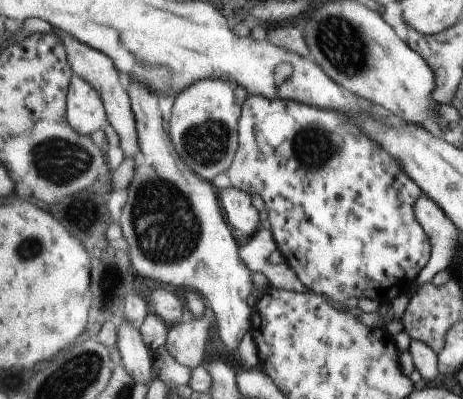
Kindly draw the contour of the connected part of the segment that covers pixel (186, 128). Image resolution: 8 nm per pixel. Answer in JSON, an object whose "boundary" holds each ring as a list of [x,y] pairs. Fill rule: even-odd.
{"boundary":[[[202,79],[183,89],[176,95],[173,114],[169,121],[169,134],[179,151],[180,157],[198,175],[213,182],[219,175],[228,173],[239,150],[239,121],[243,117],[243,104],[234,99],[232,85],[224,79]]]}

